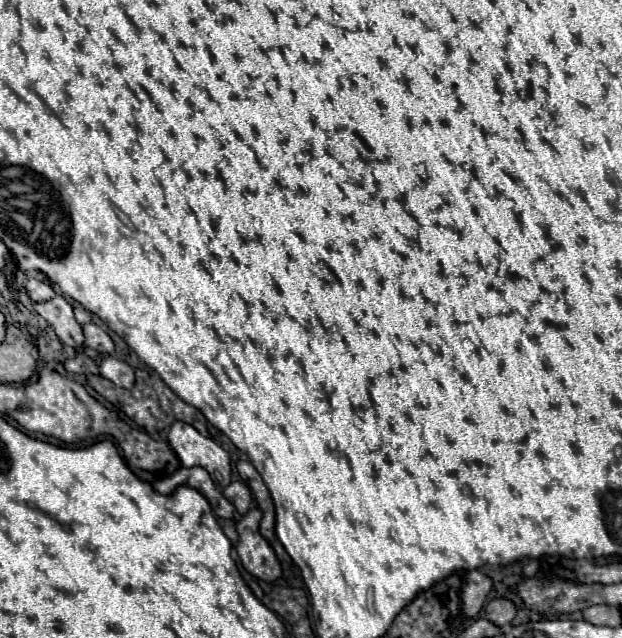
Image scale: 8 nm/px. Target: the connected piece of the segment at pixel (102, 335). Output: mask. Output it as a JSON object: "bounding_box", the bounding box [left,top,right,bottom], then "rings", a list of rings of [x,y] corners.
{"bounding_box":[83,322,115,354],"rings":[[[93,322],[85,324],[83,326],[83,336],[85,336],[85,346],[87,348],[93,348],[93,350],[97,350],[101,354],[113,354],[113,350],[115,350],[113,348],[113,340],[97,324],[93,324]]]}

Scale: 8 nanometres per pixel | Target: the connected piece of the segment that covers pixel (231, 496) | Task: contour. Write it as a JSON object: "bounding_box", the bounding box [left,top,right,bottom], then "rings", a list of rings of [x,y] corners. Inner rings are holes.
{"bounding_box":[223,482,253,514],"rings":[[[231,482],[231,484],[223,490],[223,496],[237,508],[239,514],[247,514],[247,510],[249,510],[251,504],[253,504],[251,490],[249,490],[243,482]]]}

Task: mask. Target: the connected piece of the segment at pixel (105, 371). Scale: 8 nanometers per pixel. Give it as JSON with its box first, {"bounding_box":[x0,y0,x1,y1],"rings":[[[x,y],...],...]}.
{"bounding_box":[99,356,135,388],"rings":[[[105,356],[99,364],[99,374],[107,380],[111,380],[113,384],[121,386],[121,388],[131,388],[135,384],[135,374],[133,368],[113,356]]]}

